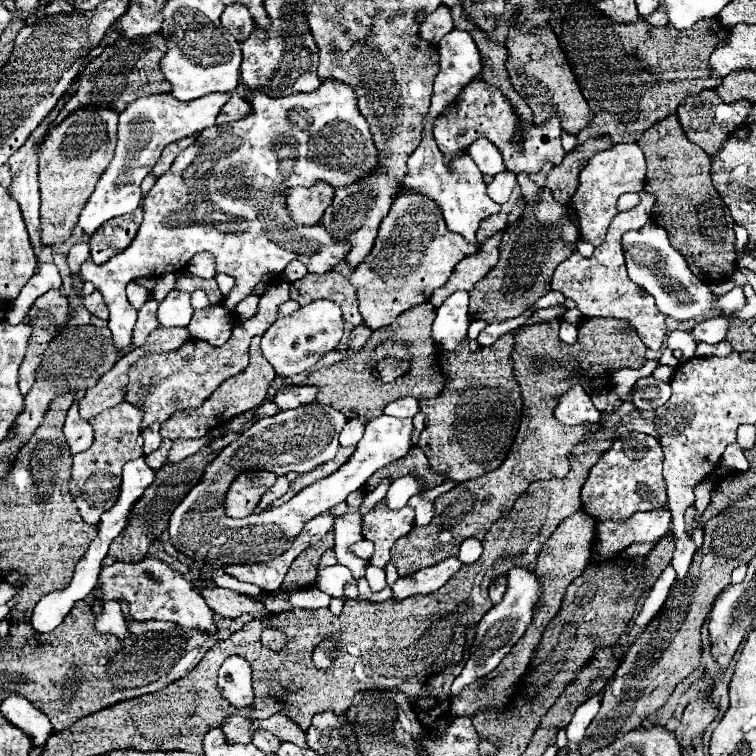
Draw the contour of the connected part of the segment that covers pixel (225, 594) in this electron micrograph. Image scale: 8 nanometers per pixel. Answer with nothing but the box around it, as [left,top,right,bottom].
[200,588,274,620]

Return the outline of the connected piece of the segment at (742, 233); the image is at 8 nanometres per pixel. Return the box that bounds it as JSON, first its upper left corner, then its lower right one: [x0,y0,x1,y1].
[736,226,748,258]

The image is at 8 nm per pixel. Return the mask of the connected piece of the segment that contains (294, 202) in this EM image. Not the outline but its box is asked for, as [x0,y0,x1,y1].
[286,182,334,226]

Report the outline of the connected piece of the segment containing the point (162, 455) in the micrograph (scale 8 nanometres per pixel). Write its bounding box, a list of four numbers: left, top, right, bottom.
[144,440,172,470]

